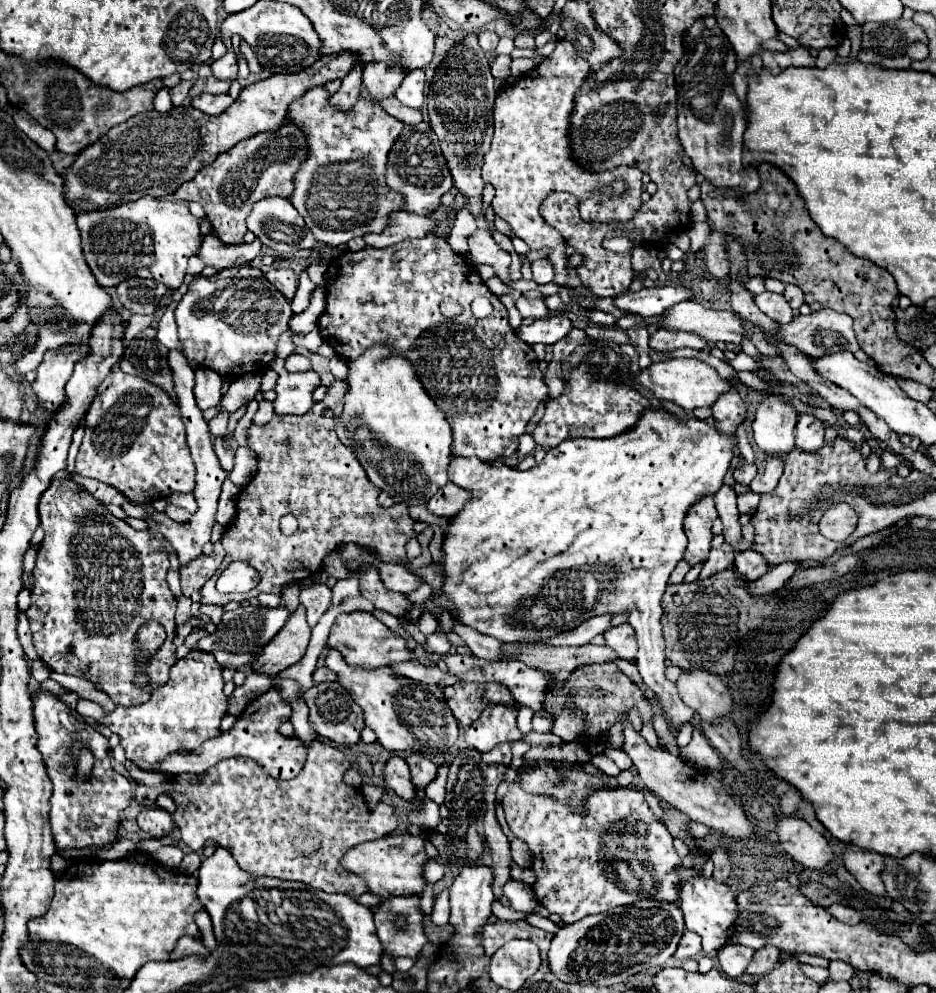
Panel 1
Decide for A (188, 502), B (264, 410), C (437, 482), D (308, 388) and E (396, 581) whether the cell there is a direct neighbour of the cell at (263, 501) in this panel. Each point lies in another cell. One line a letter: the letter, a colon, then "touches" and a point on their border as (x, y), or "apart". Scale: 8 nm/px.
A: apart
B: touches (263, 424)
C: touches (340, 416)
D: touches (296, 414)
E: touches (390, 562)

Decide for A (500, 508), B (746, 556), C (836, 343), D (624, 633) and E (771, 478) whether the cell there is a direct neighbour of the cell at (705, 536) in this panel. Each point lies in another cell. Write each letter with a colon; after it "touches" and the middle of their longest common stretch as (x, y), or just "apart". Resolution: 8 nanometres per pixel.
A: touches (685, 518)
B: apart
C: apart
D: apart
E: apart

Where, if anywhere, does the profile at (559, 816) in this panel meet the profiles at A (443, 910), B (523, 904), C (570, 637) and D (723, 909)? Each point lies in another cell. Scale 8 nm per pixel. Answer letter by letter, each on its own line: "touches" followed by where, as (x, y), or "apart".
A: apart
B: touches (534, 895)
C: apart
D: touches (677, 891)

